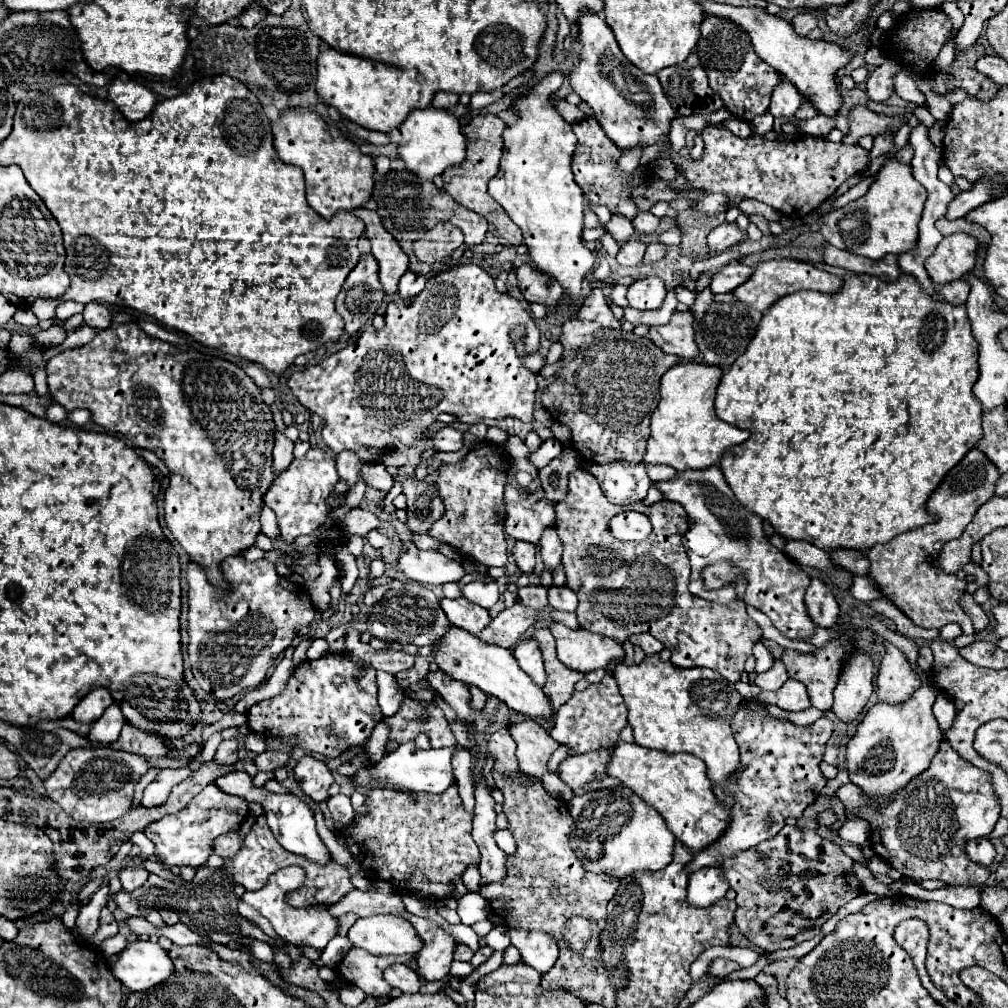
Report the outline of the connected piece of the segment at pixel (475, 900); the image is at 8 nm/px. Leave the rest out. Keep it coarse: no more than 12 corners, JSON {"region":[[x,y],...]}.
{"region":[[478,892],[458,900],[462,924],[472,926],[486,920],[490,904]]}

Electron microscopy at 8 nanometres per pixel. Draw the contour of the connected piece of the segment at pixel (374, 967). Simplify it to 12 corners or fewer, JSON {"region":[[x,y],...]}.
{"region":[[352,948],[338,976],[370,996],[388,996],[382,972],[414,956],[374,956]]}

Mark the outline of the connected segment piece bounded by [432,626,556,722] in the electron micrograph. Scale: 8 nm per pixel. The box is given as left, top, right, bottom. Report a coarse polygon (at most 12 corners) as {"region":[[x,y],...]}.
{"region":[[452,628],[432,646],[446,674],[528,718],[556,710],[512,650]]}

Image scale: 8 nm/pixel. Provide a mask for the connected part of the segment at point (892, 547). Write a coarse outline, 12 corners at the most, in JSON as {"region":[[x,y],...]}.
{"region":[[972,448],[930,496],[938,522],[870,550],[870,578],[916,626],[950,622],[968,580],[932,562],[1002,474]]}

